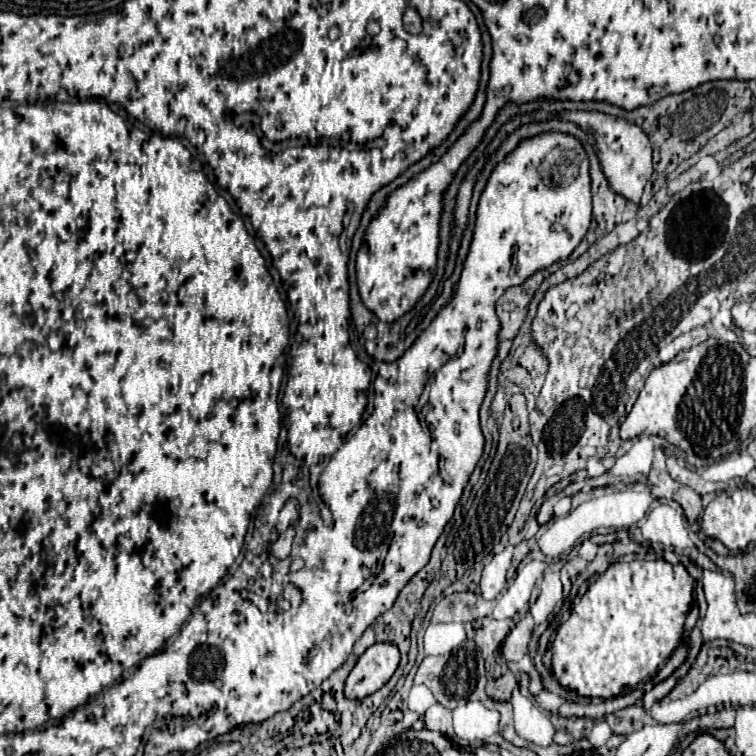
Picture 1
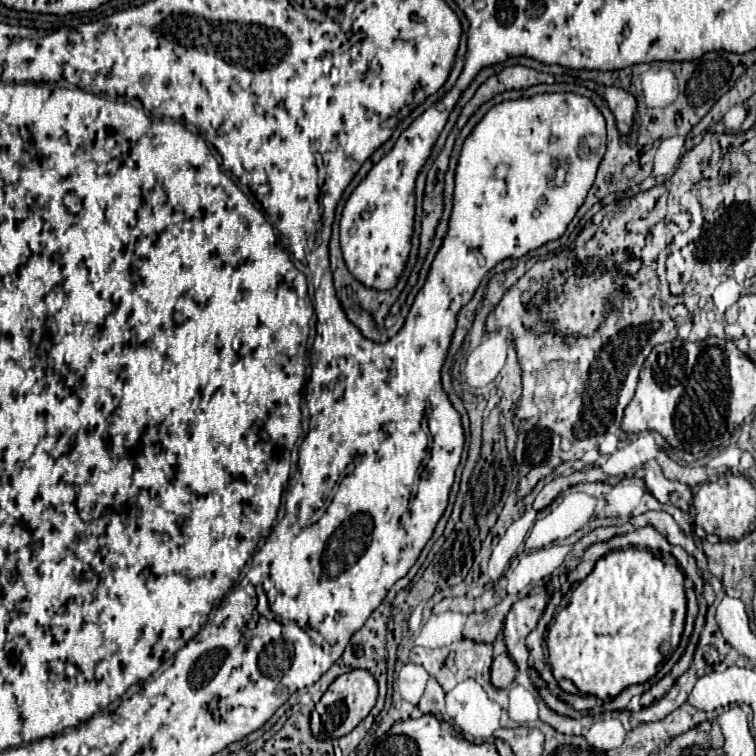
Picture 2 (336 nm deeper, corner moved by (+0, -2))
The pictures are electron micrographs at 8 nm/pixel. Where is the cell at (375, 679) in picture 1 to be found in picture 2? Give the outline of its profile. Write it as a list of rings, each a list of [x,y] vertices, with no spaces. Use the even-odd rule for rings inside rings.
[[[352,670],[342,674],[328,686],[322,700],[314,708],[314,714],[310,720],[312,736],[316,736],[318,740],[342,738],[370,714],[372,706],[376,704],[376,696],[378,696],[378,684],[368,670]]]

